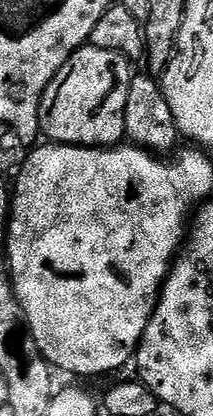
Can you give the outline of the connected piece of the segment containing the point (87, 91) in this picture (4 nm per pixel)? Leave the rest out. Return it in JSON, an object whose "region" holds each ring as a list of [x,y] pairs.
{"region":[[[93,46],[77,48],[44,90],[44,98],[40,102],[41,135],[46,136],[47,141],[71,144],[74,148],[113,148],[121,145],[126,140],[124,106],[128,106],[128,90],[132,79],[130,68],[131,61],[112,50],[100,50]]]}

